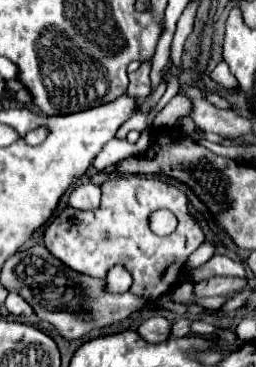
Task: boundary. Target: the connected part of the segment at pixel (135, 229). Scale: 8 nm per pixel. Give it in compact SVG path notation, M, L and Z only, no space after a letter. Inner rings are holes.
M115 176L103 182L101 190L103 200L95 212L73 210L71 206L59 212L43 232L45 248L69 268L95 278L105 278L111 266L125 264L133 276L133 294L149 302L163 296L177 286L189 254L203 242L201 226L187 212L185 194L157 176ZM157 208L169 208L179 218L173 234L157 236L149 230L147 218Z

